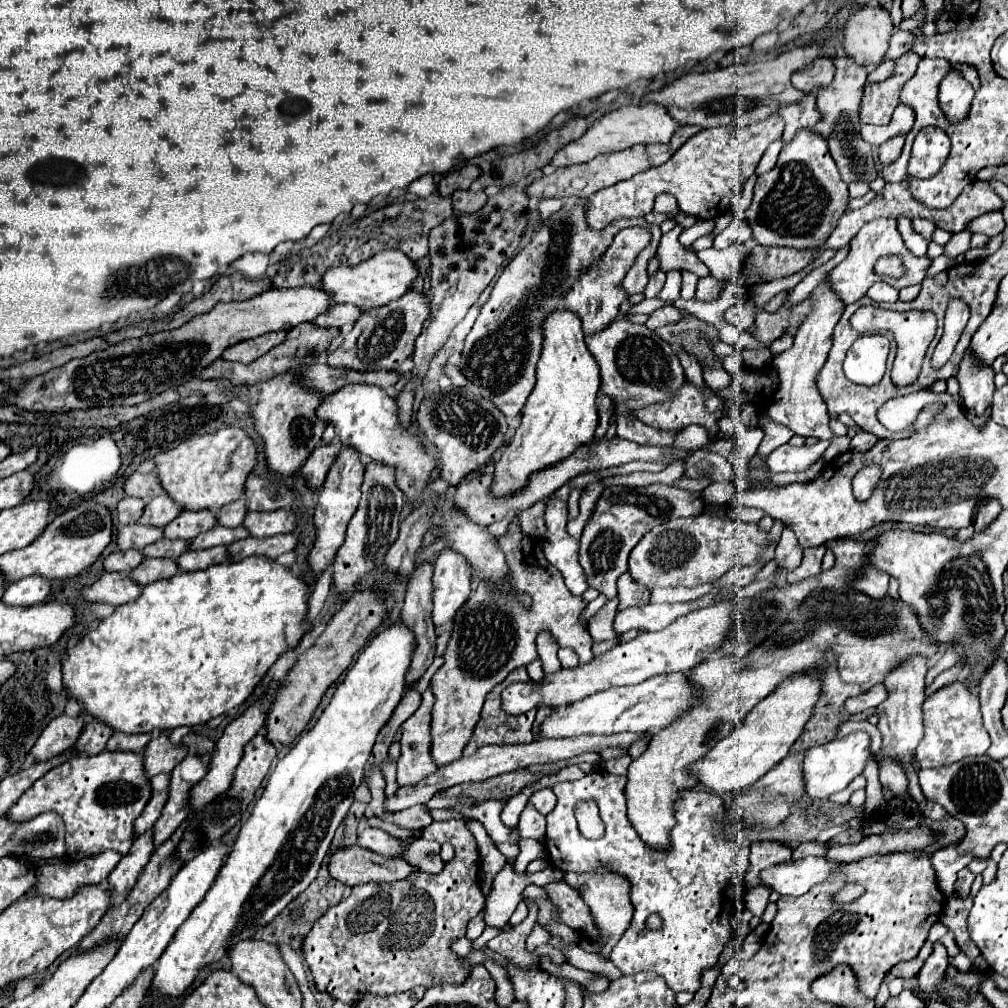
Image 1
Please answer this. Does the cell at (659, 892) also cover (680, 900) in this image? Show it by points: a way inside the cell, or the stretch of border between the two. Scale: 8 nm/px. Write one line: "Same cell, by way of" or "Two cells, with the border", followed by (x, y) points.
Same cell, by way of (669, 911)

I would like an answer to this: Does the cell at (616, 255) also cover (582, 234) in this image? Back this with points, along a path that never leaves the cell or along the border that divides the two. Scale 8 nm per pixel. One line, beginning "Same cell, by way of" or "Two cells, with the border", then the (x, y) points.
Two cells, with the border (579, 279), (589, 268), (595, 267), (600, 262), (604, 253), (612, 244), (614, 237), (622, 229), (631, 226), (644, 227)

